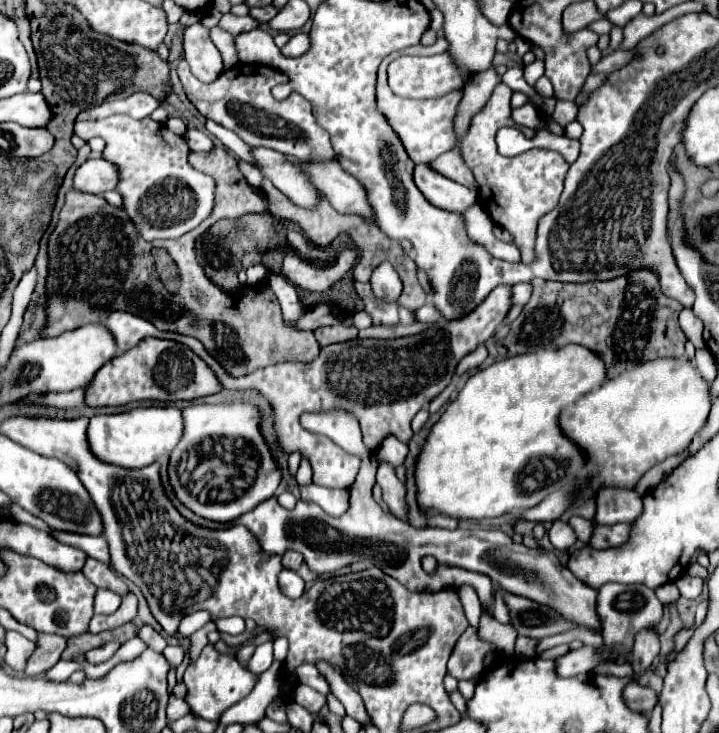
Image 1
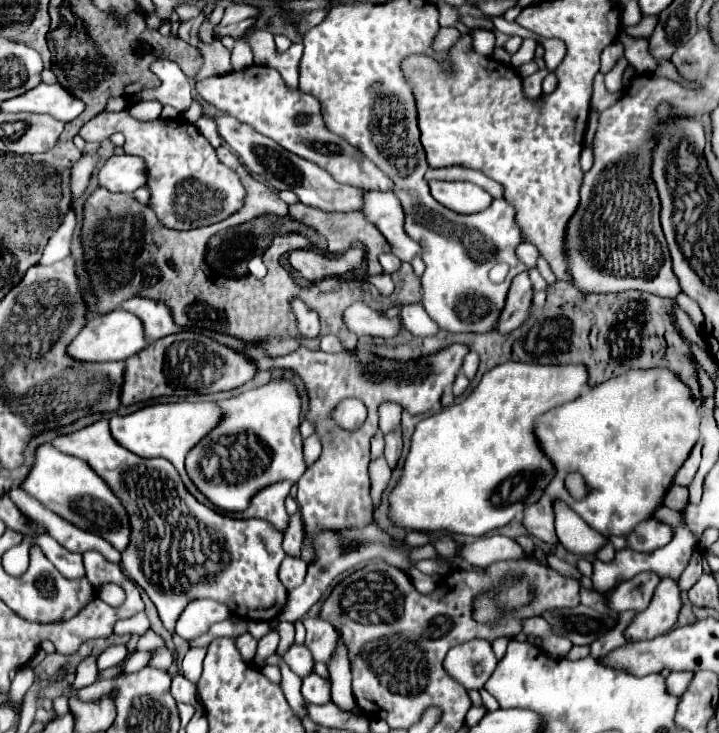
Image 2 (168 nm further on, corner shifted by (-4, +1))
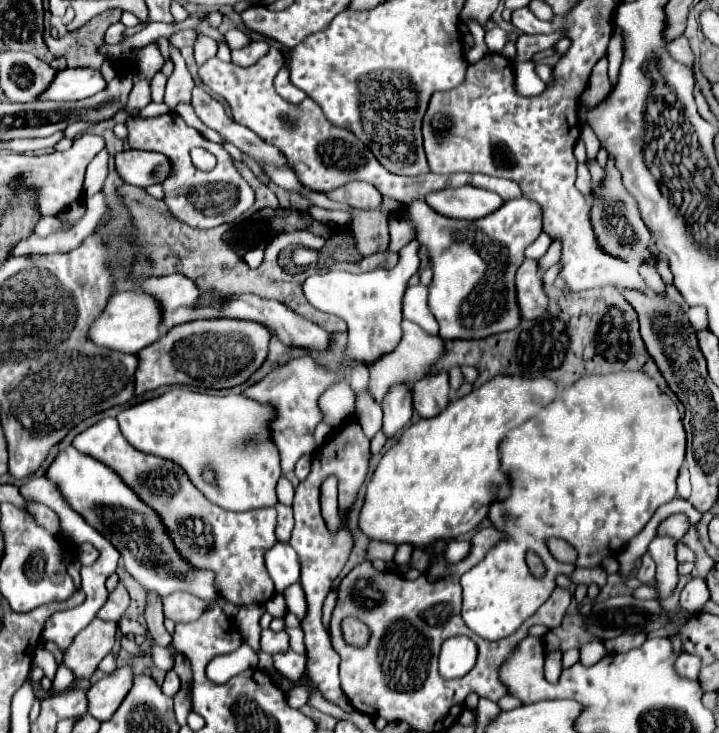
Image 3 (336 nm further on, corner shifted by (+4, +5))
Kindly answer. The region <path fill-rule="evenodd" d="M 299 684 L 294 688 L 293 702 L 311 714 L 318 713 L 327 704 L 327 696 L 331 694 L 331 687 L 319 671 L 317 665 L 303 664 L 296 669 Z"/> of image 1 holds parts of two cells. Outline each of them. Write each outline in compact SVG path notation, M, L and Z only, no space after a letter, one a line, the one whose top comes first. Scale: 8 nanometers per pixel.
M303 664L296 669L299 684L308 686L313 690L318 691L321 695L329 696L331 694L331 687L324 677L323 672L319 671L317 665Z
M298 684L294 688L294 699L292 701L312 714L318 713L327 704L327 696L321 695L308 686Z

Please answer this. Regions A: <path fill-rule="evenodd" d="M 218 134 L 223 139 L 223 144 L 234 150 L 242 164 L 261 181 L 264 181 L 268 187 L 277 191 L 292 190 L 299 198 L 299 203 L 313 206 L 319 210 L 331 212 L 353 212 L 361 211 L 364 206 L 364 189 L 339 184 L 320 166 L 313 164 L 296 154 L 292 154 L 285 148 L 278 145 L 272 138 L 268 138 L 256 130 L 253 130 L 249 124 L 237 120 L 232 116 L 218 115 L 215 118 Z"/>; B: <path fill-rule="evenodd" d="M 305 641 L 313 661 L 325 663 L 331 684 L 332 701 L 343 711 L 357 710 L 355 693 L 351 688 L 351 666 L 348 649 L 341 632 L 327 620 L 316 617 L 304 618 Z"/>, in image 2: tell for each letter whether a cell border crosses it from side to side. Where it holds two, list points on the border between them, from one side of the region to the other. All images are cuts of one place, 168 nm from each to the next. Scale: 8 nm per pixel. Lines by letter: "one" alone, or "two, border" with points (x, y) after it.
A: one
B: two, border (336, 629), (335, 648), (327, 663)

